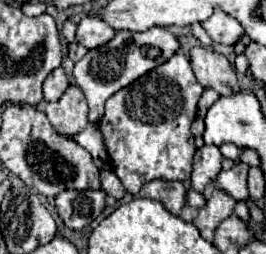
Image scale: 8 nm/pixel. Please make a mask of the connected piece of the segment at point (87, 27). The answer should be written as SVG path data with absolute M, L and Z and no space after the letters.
M84 17L78 23L76 41L86 49L96 49L100 45L106 45L114 37L114 33L116 31L108 23L104 23L100 17Z

